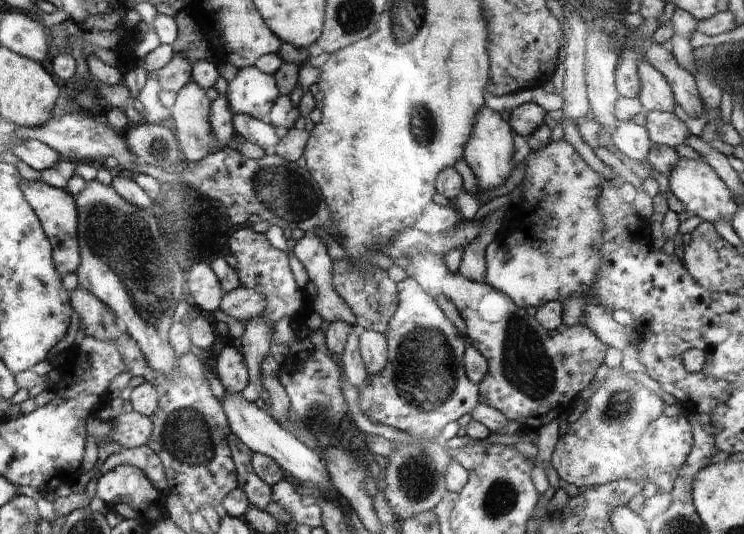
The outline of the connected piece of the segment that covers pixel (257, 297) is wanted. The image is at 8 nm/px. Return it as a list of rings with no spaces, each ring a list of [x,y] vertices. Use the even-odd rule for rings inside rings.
[[[240,286],[223,295],[221,310],[245,323],[261,316],[265,306],[264,296],[252,288]]]

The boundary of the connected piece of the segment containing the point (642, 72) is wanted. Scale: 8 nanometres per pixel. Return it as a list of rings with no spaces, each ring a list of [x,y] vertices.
[[[648,60],[638,62],[636,66],[640,78],[638,98],[642,102],[643,112],[650,110],[672,113],[676,101],[670,83]]]

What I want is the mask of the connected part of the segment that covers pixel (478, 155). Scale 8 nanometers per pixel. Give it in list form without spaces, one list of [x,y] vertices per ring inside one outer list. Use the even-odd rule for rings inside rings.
[[[485,106],[476,119],[474,130],[470,134],[471,139],[464,146],[463,159],[476,176],[479,192],[490,192],[504,184],[504,180],[510,176],[515,161],[516,134],[510,125],[510,121],[504,120],[500,112],[494,112]]]

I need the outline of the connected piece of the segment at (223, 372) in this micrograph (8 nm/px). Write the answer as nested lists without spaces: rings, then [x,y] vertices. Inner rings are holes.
[[[236,343],[225,346],[216,356],[215,376],[228,394],[240,394],[248,386],[248,370]]]

